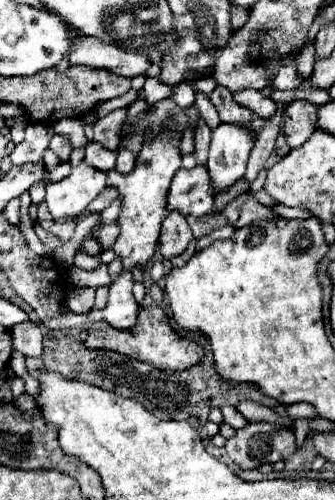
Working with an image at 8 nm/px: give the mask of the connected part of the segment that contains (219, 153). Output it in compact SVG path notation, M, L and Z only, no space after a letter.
M221 122L211 136L209 146L209 176L215 192L229 188L233 182L243 178L247 158L255 146L255 134L249 126L229 126Z

